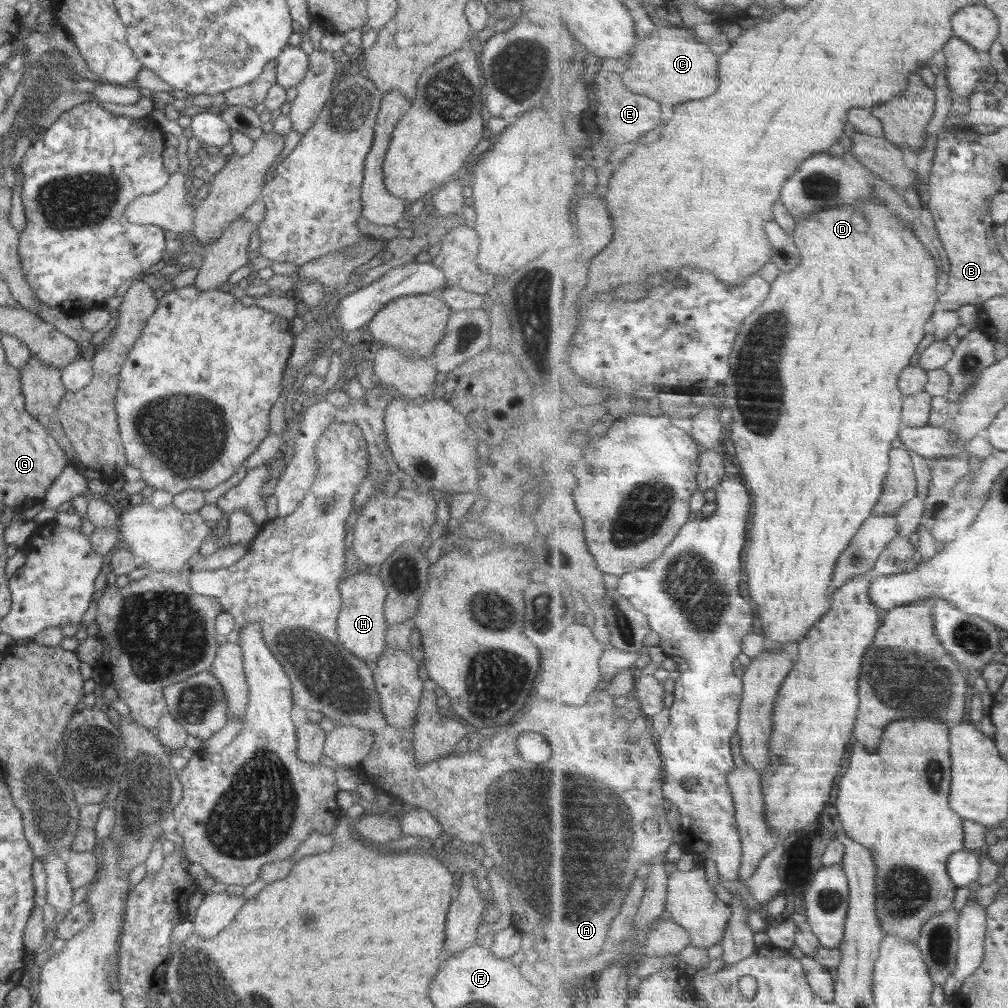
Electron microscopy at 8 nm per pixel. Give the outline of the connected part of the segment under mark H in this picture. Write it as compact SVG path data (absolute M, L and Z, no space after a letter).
M368 570L344 578L338 588L341 594L341 609L337 618L338 638L346 650L372 666L387 649L385 634L389 624L384 612L387 590L380 578Z

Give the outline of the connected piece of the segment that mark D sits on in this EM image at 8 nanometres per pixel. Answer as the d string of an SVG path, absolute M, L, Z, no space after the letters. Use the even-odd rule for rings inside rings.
M872 197L870 200L864 198L863 203L858 203L857 205L842 205L834 206L834 208L828 208L828 210L822 210L818 214L812 214L812 216L806 216L806 220L800 222L800 228L796 230L796 243L800 246L800 252L804 256L804 262L806 264L800 264L800 268L788 272L788 274L782 274L774 284L772 284L772 292L770 292L770 298L766 298L764 306L758 308L746 322L744 326L741 326L741 332L738 335L736 344L734 345L734 350L731 356L732 367L731 375L727 378L726 383L724 384L724 393L722 394L721 401L725 406L729 406L733 410L733 422L729 427L732 432L731 438L735 444L737 451L737 466L740 468L740 473L745 480L748 488L750 488L750 494L753 500L753 507L751 508L751 534L752 548L749 548L750 554L748 554L748 560L746 560L746 570L750 574L750 590L752 590L752 598L754 602L758 604L758 608L762 612L760 618L762 618L764 637L767 641L767 647L778 648L784 646L784 644L790 644L790 642L799 643L801 640L804 640L807 637L807 634L810 632L810 629L825 616L826 613L833 607L832 603L832 592L831 586L833 585L834 576L837 570L837 564L841 560L842 554L845 553L845 550L849 548L851 542L854 540L854 537L857 536L858 531L862 528L862 525L873 515L874 509L878 506L878 502L881 502L882 494L884 494L885 482L889 477L891 470L891 454L890 452L894 450L894 440L899 439L901 432L903 430L903 410L905 408L905 400L907 398L904 391L899 386L901 381L902 373L905 372L906 368L912 365L912 358L914 354L918 352L918 346L922 344L922 340L926 338L926 324L930 322L930 319L933 318L937 309L939 309L939 304L941 300L941 294L936 291L938 288L938 272L940 272L940 263L934 259L934 254L928 250L928 246L920 240L920 236L916 234L912 227L907 225L907 222L903 220L898 220L898 215L889 207L888 203Z

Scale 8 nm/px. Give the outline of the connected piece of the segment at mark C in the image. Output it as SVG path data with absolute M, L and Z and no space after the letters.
M669 26L637 44L629 62L630 70L624 74L624 78L626 86L630 86L630 90L638 90L638 94L646 94L660 102L670 100L672 104L682 104L702 100L718 92L720 60L708 42L702 42L692 28Z

